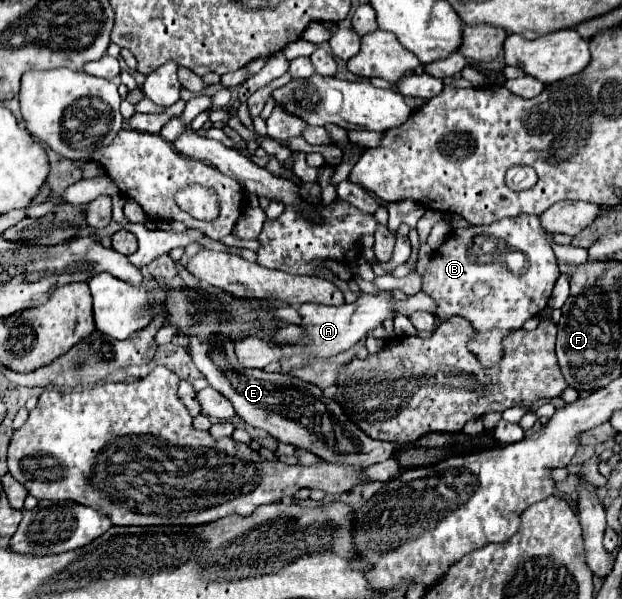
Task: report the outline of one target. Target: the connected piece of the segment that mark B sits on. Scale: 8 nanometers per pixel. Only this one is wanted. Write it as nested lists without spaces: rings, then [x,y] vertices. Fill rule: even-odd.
[[[518,215],[518,217],[508,217],[502,221],[496,221],[492,225],[474,225],[468,229],[454,229],[450,233],[450,237],[432,253],[432,259],[426,265],[426,273],[422,277],[422,291],[434,299],[434,303],[436,303],[434,315],[440,317],[442,321],[450,319],[454,315],[470,321],[470,325],[474,327],[474,337],[468,343],[468,349],[474,351],[474,355],[478,357],[482,367],[488,369],[488,367],[494,367],[504,355],[502,339],[510,331],[520,329],[526,319],[538,315],[546,307],[552,287],[558,277],[560,277],[560,271],[558,271],[556,257],[550,247],[550,241],[548,241],[548,233],[542,231],[538,217]],[[510,251],[518,251],[524,255],[524,267],[518,273],[512,273],[508,269],[506,255]]]

